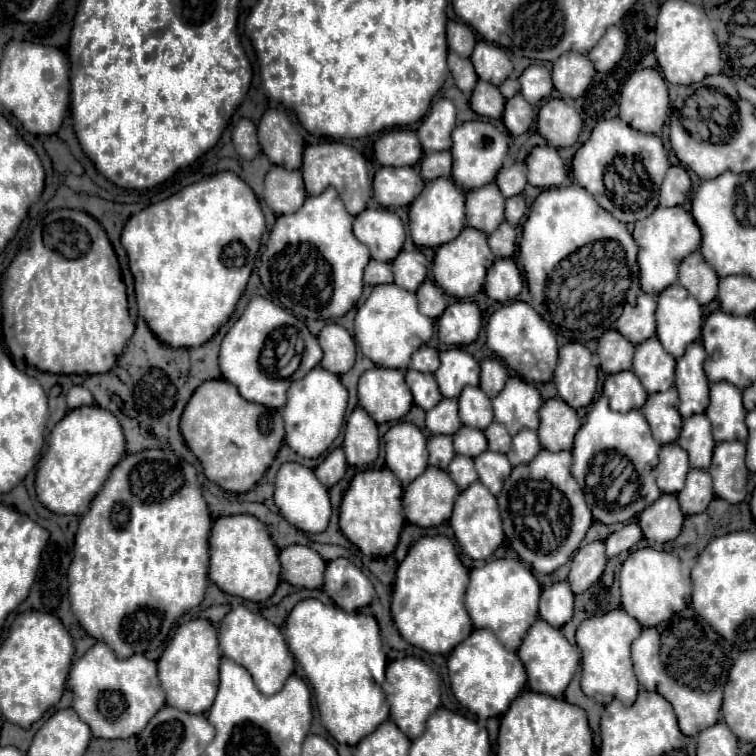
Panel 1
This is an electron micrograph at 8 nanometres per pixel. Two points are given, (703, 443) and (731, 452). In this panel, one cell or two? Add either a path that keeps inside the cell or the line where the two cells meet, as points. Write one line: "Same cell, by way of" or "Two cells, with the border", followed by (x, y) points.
Two cells, with the border (708, 470), (710, 464), (712, 463), (712, 456), (716, 443)

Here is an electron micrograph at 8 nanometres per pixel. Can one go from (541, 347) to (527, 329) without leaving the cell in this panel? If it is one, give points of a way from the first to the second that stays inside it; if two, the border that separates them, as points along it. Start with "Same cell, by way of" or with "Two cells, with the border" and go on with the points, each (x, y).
Same cell, by way of (537, 338)

